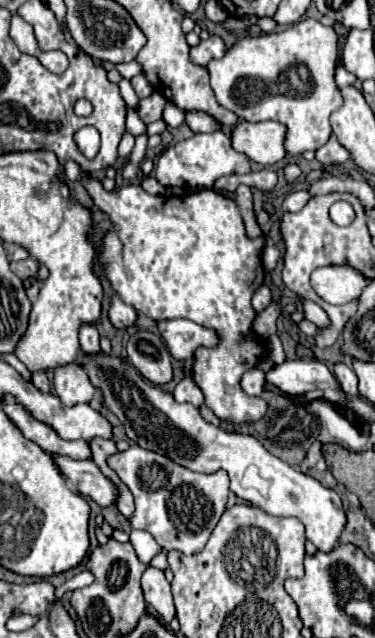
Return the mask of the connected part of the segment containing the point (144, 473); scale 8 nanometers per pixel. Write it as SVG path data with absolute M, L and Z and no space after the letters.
M130 446L126 452L116 452L110 456L108 466L120 476L134 496L134 514L130 516L132 528L150 532L166 550L178 550L188 556L202 552L222 512L226 510L230 482L224 470L212 474L192 472L162 454L140 446Z

